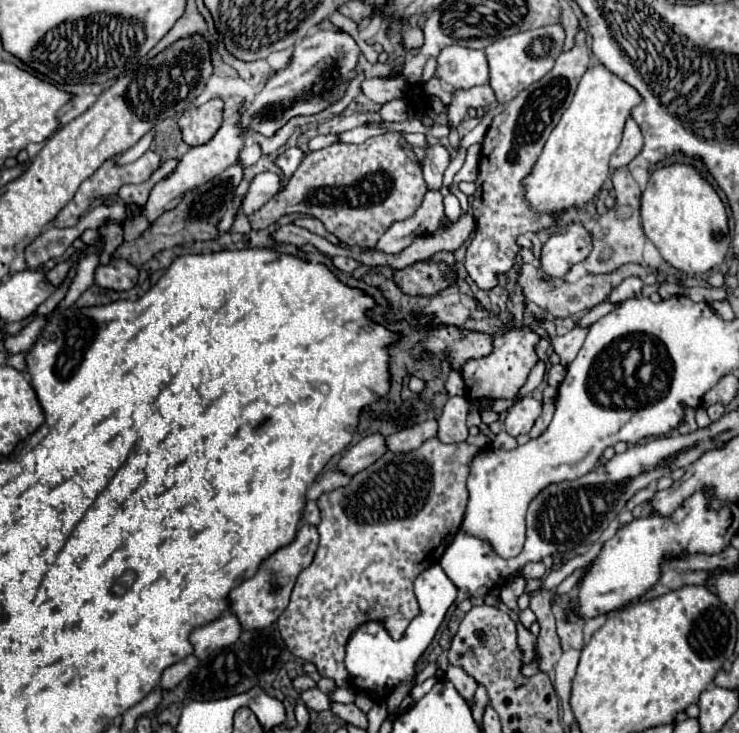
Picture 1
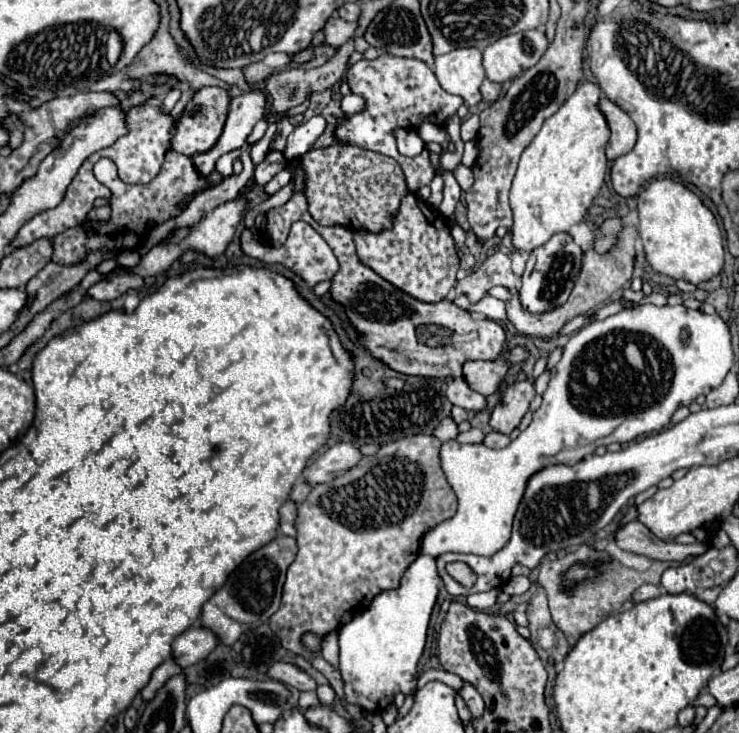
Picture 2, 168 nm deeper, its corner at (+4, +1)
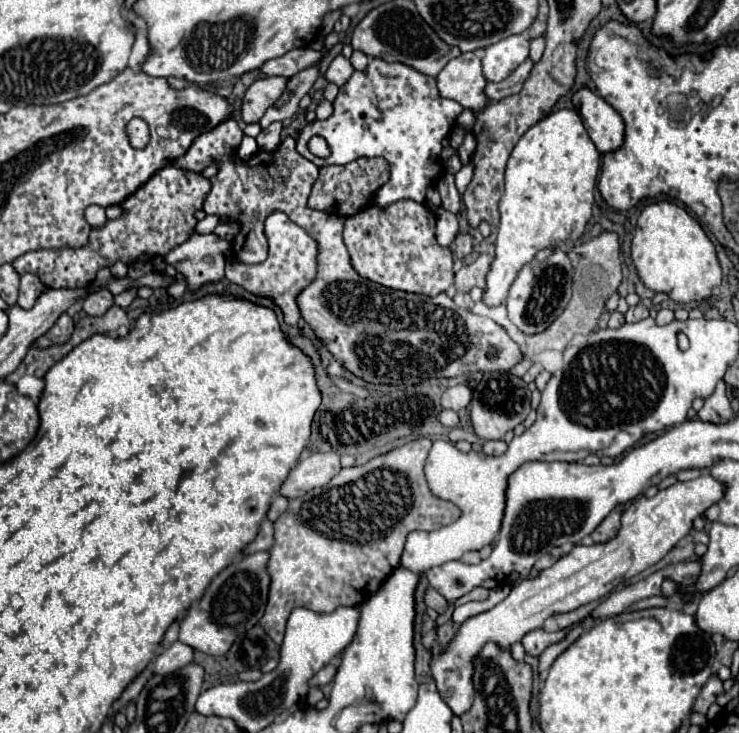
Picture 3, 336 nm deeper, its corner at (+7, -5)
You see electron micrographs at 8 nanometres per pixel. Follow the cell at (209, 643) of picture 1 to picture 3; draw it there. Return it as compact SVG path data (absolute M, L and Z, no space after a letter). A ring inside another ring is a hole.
M176 641L158 655L158 659L154 661L154 671L156 675L172 675L174 671L178 671L178 667L186 667L186 663L192 661L194 649L186 647L182 641Z

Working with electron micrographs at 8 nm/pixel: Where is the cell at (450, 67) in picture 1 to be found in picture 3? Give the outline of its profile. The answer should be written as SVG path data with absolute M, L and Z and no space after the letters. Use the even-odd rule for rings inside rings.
M462 53L452 59L436 77L442 97L460 103L464 109L480 111L488 99L484 95L486 79L480 69L478 53Z

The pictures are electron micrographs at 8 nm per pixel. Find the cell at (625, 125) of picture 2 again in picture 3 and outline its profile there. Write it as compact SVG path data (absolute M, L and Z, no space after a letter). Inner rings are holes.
M580 89L574 93L574 105L586 125L590 139L596 143L598 151L610 153L624 143L624 123L622 117L596 93L590 89Z

